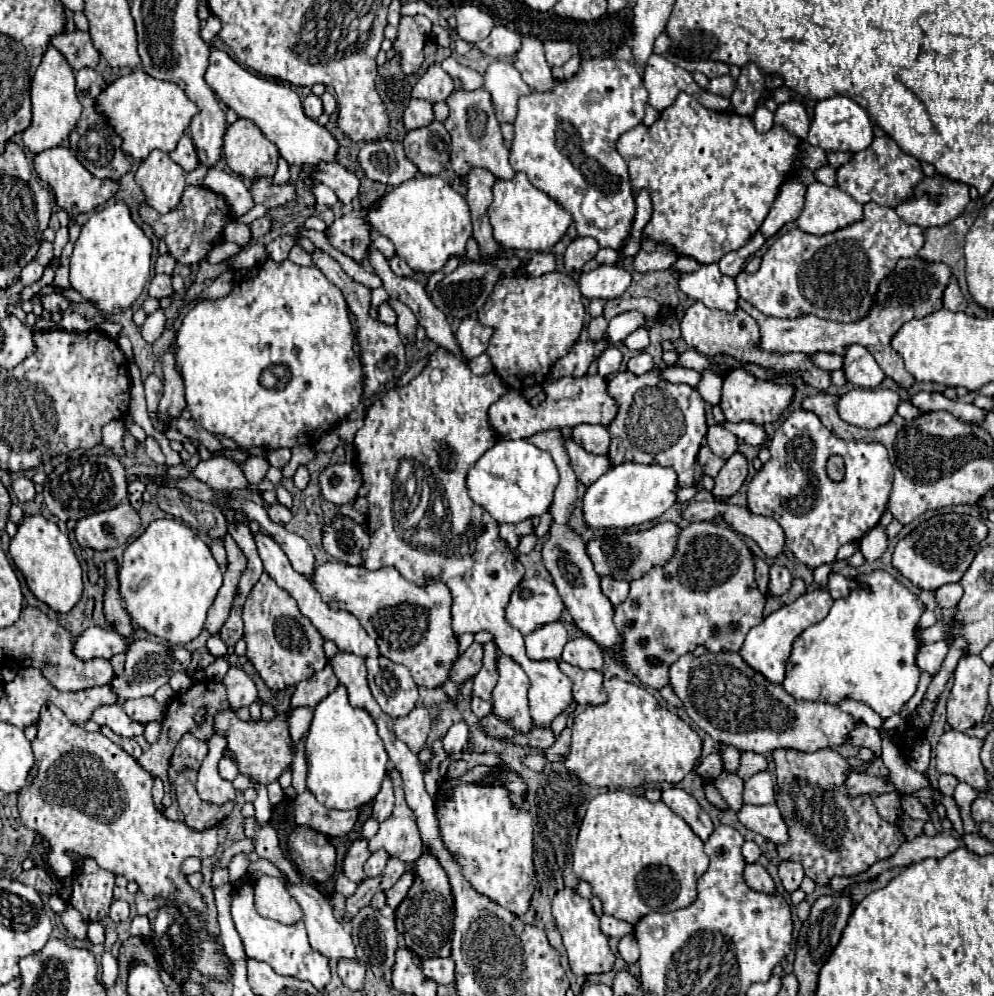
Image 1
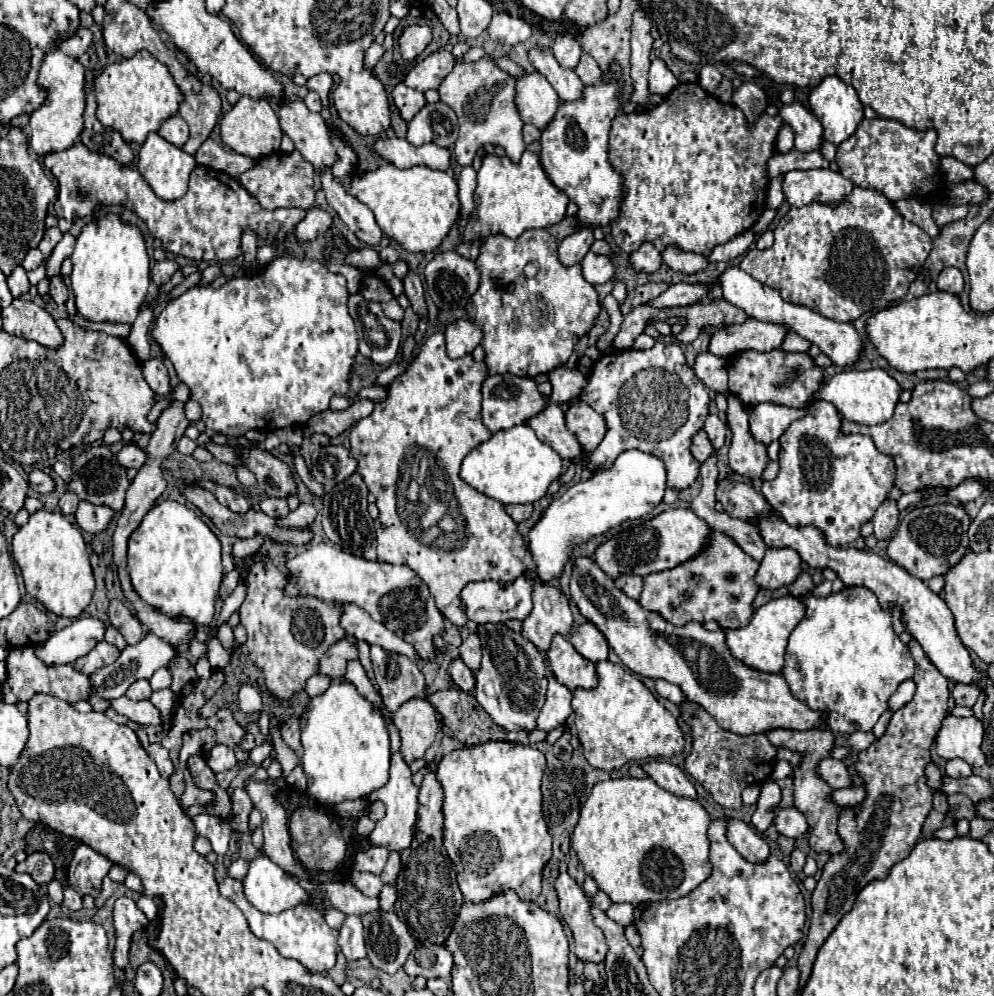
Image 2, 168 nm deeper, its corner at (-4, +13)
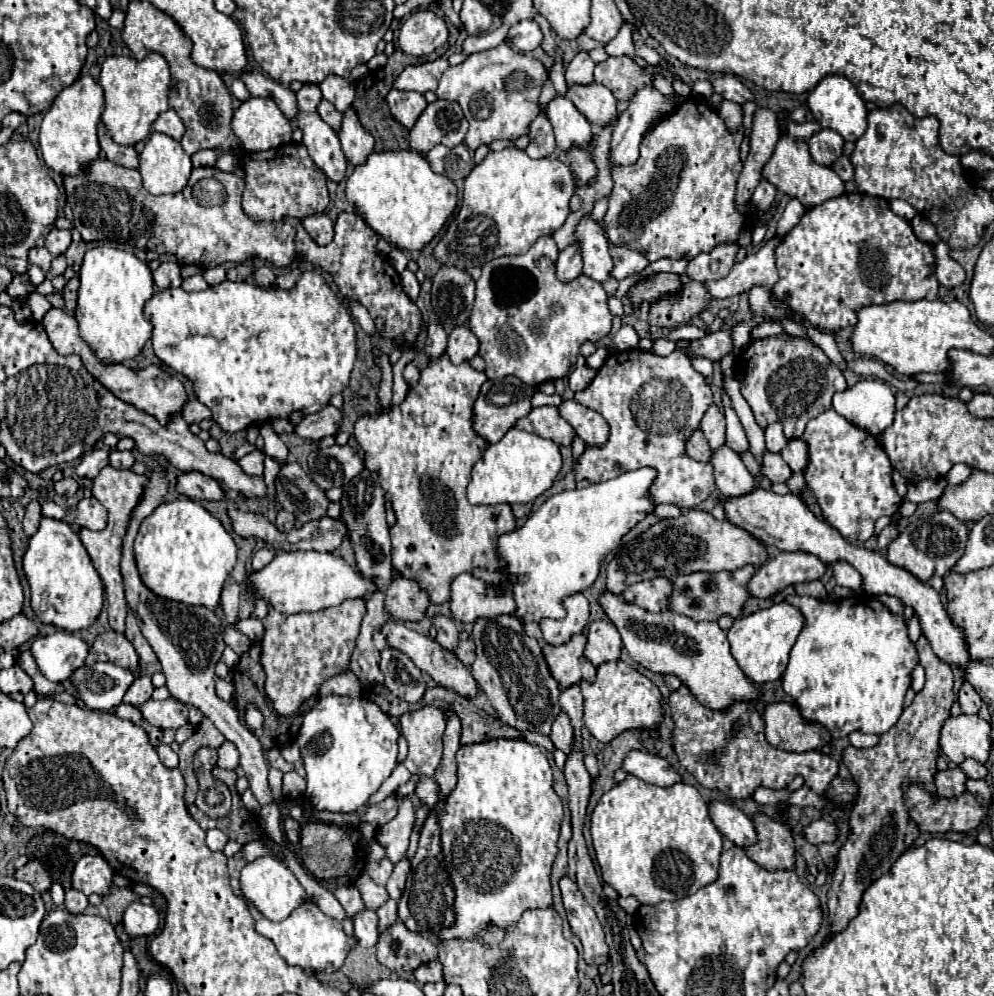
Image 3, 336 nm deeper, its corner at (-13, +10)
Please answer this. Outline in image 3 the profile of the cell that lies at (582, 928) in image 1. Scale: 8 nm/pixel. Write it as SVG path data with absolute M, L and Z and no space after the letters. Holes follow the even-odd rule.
M562 877L560 889L562 889L564 909L566 909L572 933L582 941L582 947L584 947L584 953L582 953L584 961L588 965L606 965L608 945L594 909L586 903L574 879Z

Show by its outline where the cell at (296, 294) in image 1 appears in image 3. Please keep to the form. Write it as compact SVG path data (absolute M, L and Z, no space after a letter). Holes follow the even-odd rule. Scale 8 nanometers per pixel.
M304 271L288 291L232 281L198 293L186 293L182 287L166 289L146 303L144 313L154 323L152 347L156 357L194 383L198 401L212 411L214 423L226 433L264 425L272 417L290 419L294 411L302 411L304 417L322 411L330 405L332 395L348 387L356 361L354 321L318 271Z

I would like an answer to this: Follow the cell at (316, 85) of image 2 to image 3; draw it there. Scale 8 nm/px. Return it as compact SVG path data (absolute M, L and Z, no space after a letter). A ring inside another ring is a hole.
M330 75L318 87L322 91L322 97L328 99L340 113L350 109L352 101L354 101L354 83L350 79Z

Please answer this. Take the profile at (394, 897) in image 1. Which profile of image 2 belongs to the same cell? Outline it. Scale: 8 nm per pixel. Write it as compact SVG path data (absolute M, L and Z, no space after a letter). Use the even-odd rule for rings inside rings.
M387 884L387 886L383 886L383 890L381 890L381 894L379 894L379 910L385 910L385 912L393 910L395 898L397 898L395 888L393 888L393 886L389 886L389 884Z

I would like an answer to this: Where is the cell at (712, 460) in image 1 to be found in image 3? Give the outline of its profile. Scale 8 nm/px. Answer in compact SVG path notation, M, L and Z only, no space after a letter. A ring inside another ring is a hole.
M700 429L694 431L692 437L690 437L690 441L686 443L686 453L692 459L702 461L702 463L710 463L712 455L714 455L714 451L710 449L710 445L708 445L708 441L706 441L706 437L704 437L704 433Z

